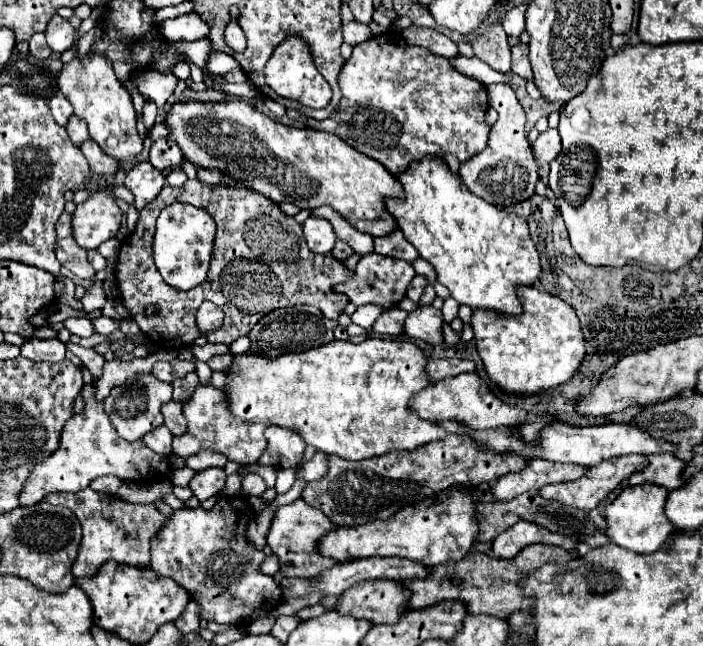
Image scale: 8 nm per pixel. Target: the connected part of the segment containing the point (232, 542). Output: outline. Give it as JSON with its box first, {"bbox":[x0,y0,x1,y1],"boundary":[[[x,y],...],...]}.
{"bbox":[150,498,282,624],"boundary":[[[222,498],[212,510],[176,510],[150,540],[150,568],[186,588],[190,598],[204,608],[202,616],[206,620],[220,624],[246,624],[272,612],[278,606],[282,592],[272,576],[258,572],[258,566],[264,562],[264,552],[246,542],[250,510],[236,514],[232,512],[232,504],[236,504],[232,498]]]}

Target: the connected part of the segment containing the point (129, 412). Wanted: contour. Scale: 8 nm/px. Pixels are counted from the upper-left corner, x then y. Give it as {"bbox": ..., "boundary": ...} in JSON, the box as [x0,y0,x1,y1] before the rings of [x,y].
{"bbox":[104,374,172,440],"boundary":[[[136,374],[128,378],[120,388],[114,388],[110,396],[104,400],[104,410],[108,412],[116,432],[124,436],[124,440],[138,440],[146,432],[158,428],[164,422],[164,416],[160,412],[162,404],[172,400],[172,386],[156,380],[152,374]]]}

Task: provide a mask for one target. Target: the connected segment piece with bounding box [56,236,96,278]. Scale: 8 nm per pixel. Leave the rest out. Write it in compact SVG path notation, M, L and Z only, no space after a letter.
M72 236L56 242L56 258L64 268L68 268L78 278L94 278L96 270L88 264L86 252L82 248L76 248Z

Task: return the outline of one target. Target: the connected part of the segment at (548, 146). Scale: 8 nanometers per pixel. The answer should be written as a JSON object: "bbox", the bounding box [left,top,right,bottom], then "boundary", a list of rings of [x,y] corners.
{"bbox":[532,128,560,164],"boundary":[[[548,128],[546,132],[542,132],[536,142],[532,144],[532,152],[534,158],[538,160],[538,164],[550,164],[558,154],[560,154],[560,134],[556,128]]]}

